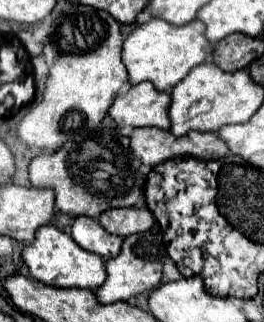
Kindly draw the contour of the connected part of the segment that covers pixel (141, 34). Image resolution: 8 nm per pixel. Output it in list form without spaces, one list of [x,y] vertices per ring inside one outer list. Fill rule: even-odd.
[[[152,19],[144,25],[138,25],[126,39],[122,47],[122,61],[128,69],[130,83],[150,81],[158,91],[170,91],[178,81],[182,81],[188,71],[212,57],[214,45],[204,37],[202,21],[194,19],[186,25],[170,25],[162,19]]]

